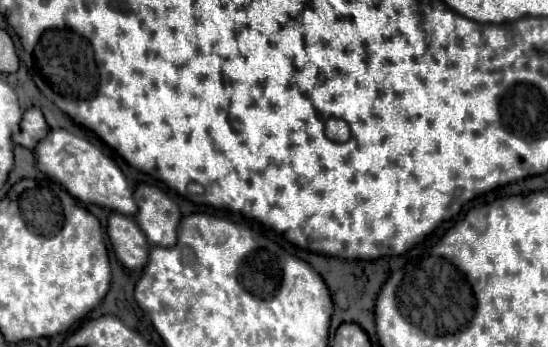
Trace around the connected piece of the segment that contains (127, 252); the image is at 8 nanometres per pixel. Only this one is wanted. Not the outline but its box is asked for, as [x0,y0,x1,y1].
[108,214,150,270]

